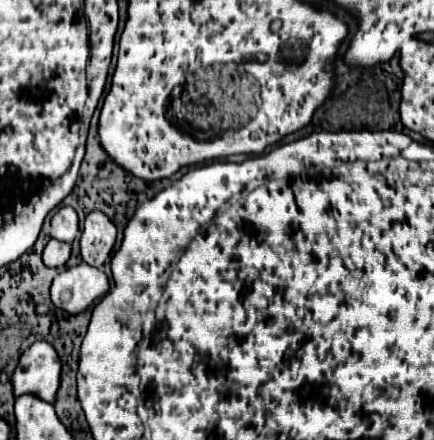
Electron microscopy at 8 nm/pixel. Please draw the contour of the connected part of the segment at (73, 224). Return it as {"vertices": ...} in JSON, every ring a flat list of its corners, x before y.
{"vertices":[[62,207,54,217,50,225,50,235,58,241,72,243,78,233,78,215,72,207]]}

